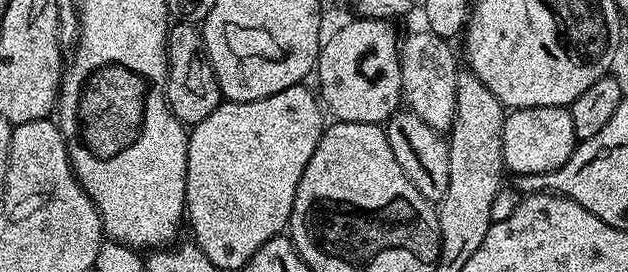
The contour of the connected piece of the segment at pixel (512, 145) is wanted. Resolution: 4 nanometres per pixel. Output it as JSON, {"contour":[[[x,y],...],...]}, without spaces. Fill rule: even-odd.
{"contour":[[[520,107],[503,120],[503,165],[511,175],[544,175],[563,167],[575,152],[573,117],[567,107]]]}

